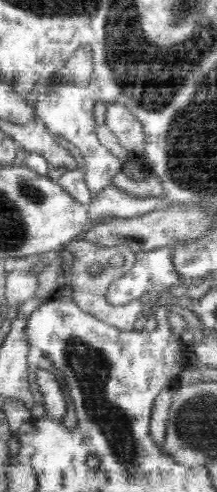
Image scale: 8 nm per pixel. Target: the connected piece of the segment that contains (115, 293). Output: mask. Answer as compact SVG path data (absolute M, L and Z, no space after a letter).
M166 246L152 251L139 251L131 271L109 285L107 301L113 305L126 304L143 298L147 292L153 297L169 291L180 282L187 282L174 270L171 248Z

